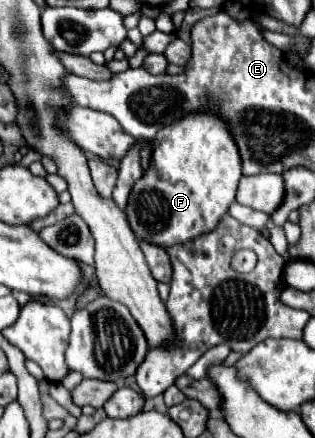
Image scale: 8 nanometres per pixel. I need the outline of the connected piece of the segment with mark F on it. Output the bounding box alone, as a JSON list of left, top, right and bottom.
[126,112,242,246]

